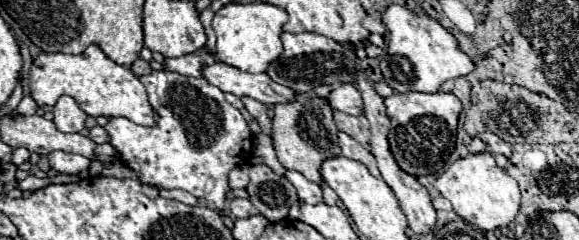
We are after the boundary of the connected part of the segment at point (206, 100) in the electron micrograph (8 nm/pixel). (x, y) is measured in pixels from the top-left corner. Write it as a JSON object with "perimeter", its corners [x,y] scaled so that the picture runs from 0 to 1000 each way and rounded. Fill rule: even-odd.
{"perimeter":[[[280,288],[238,329],[256,379],[269,521],[245,529],[214,488],[190,488],[180,538],[207,671],[238,729],[242,763],[273,788],[318,788],[383,871],[390,804],[397,796],[394,721],[421,688],[432,654],[432,521],[418,471],[387,413],[387,388],[349,321],[318,321]]]}

